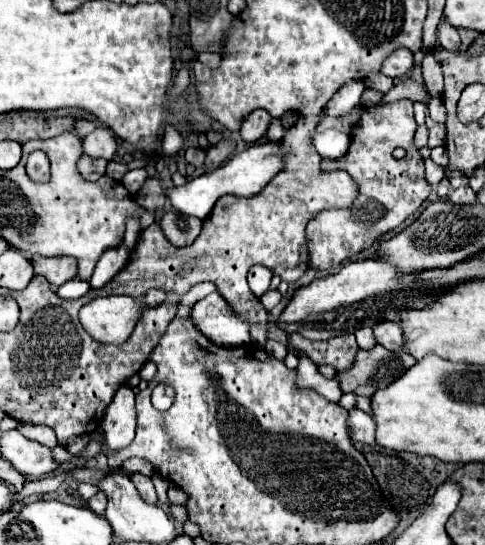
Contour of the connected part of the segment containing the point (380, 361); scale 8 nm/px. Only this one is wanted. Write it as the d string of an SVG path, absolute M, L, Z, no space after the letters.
M376 346L368 352L360 350L354 368L336 374L336 378L340 380L342 392L354 392L358 396L372 398L378 390L398 380L398 376L402 376L404 370L412 368L414 364L416 358L404 350L390 352L382 346Z

